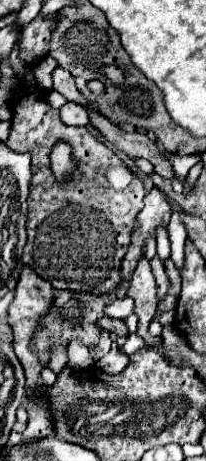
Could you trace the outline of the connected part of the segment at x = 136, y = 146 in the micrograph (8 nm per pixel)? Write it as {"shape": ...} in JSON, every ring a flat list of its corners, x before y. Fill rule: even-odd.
{"shape":[[90,112,90,124,94,128,98,128,100,134,106,140,110,140,118,150,126,152,130,158,134,158,134,156,146,158,146,160,150,160,154,164,154,172,156,174,160,174,166,180,174,180,176,178,176,174,172,170,172,164,160,154,160,150,156,148,156,144,146,134,124,132,116,124,112,124,110,120,106,120,102,114,94,114,94,112]]}

